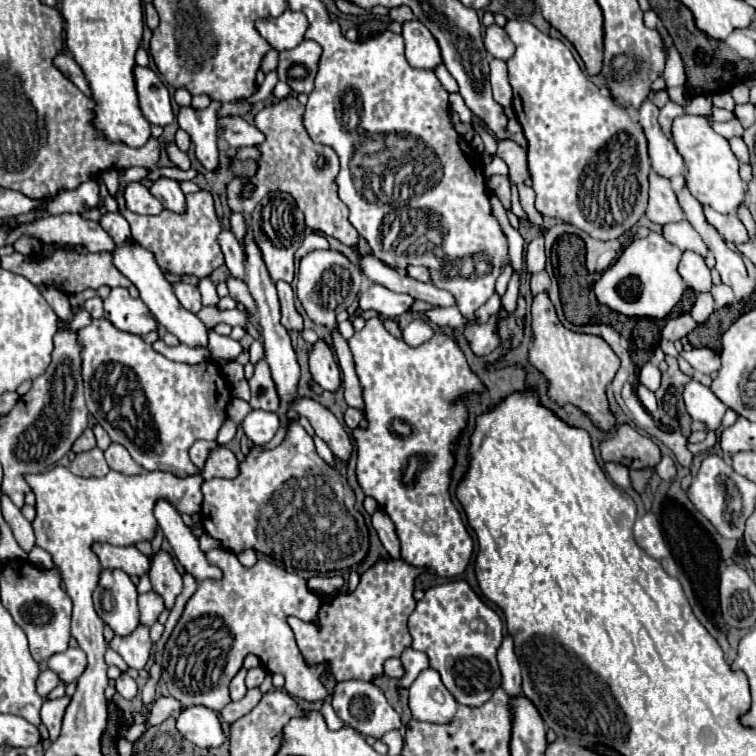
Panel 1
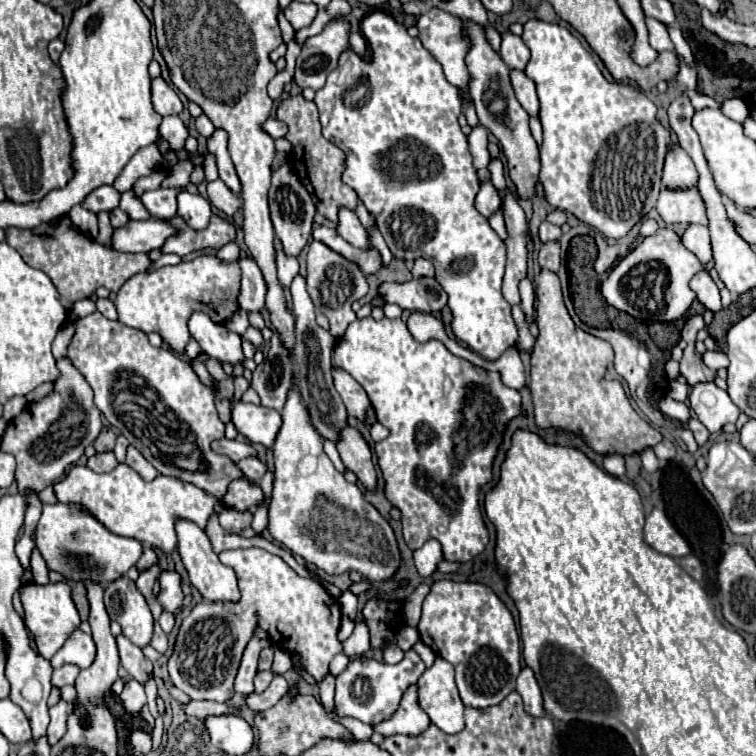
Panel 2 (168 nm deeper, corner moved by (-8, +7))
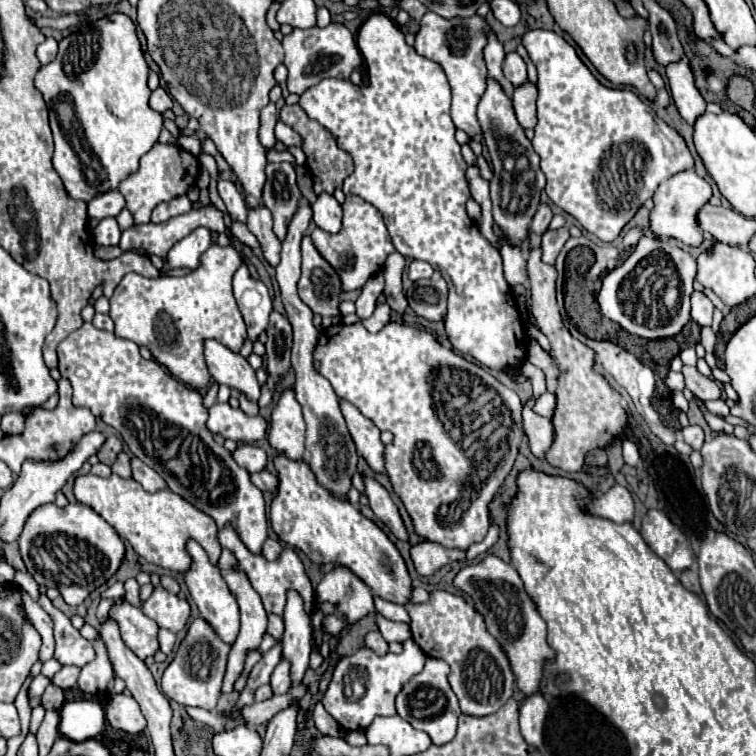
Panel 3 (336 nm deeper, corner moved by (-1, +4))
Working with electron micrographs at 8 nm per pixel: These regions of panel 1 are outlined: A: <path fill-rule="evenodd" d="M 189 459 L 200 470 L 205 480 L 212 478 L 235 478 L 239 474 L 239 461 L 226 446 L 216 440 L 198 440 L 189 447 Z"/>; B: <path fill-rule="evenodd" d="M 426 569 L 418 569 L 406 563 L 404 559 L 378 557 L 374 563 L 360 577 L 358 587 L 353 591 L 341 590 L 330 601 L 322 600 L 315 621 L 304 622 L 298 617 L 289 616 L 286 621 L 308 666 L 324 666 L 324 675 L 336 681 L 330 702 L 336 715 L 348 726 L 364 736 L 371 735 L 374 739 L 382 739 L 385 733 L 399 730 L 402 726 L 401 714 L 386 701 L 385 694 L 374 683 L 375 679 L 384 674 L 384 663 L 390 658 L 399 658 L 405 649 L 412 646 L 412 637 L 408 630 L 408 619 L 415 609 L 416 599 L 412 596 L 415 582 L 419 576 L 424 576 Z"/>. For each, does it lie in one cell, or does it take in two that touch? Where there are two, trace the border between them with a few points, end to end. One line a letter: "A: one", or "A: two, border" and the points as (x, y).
A: two, border (217, 444), (207, 455), (201, 470)
B: two, border (373, 682), (353, 679), (336, 683)

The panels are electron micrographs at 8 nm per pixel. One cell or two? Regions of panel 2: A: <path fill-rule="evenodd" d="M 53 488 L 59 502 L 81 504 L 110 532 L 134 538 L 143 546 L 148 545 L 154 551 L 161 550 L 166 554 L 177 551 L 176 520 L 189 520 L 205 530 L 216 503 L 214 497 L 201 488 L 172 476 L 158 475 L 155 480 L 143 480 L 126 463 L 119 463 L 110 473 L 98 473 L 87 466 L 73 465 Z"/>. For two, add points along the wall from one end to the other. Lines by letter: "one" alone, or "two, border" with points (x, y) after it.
A: one

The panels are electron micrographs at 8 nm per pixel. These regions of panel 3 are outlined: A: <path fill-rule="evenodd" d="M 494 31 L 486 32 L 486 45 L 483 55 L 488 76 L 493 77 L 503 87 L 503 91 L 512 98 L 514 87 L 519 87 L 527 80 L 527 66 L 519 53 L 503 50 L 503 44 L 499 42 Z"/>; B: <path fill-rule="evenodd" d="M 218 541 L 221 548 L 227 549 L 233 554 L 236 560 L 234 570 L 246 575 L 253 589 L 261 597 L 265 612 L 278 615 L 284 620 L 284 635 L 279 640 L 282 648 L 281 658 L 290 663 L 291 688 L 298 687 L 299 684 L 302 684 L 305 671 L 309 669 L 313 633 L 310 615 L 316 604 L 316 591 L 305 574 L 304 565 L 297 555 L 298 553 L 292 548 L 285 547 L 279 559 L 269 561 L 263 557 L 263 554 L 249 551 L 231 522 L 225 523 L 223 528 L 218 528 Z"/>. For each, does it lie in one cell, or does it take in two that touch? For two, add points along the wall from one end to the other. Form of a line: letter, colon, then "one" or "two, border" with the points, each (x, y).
A: two, border (506, 54), (502, 61), (501, 70), (502, 74), (514, 86)
B: two, border (309, 615), (304, 610), (300, 597), (291, 589), (286, 595), (282, 618)

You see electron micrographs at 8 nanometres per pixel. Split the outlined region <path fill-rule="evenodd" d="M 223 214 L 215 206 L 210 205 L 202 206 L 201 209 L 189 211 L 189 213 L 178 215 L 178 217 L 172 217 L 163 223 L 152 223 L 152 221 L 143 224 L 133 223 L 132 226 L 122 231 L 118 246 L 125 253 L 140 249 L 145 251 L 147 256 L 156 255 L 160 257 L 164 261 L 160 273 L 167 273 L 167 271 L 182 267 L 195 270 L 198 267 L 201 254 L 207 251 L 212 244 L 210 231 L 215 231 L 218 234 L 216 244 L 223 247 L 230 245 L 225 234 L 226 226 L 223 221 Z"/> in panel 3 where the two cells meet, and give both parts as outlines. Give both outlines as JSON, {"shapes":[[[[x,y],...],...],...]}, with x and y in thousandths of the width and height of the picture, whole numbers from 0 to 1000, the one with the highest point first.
{"shapes":[[[[278,271],[272,274],[267,272],[266,276],[250,279],[250,282],[235,284],[235,287],[228,287],[216,295],[201,295],[201,292],[189,296],[176,295],[175,299],[161,306],[156,325],[165,335],[185,329],[187,332],[192,332],[194,339],[206,337],[218,345],[221,333],[224,333],[225,327],[229,327],[230,321],[235,321],[238,316],[243,316],[246,311],[250,311],[250,307],[255,306],[255,303],[269,299],[279,307],[284,306],[288,310],[286,323],[299,327],[300,324],[304,324],[304,319],[298,310],[299,299],[295,292],[295,283],[296,282],[284,272]]],[[[269,299],[255,303],[243,316],[238,316],[235,321],[225,327],[212,361],[221,361],[221,358],[241,353],[258,357],[266,336],[274,332],[279,323],[280,312],[276,303]]]]}

